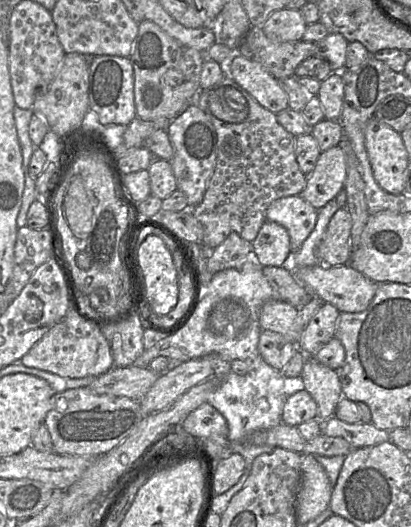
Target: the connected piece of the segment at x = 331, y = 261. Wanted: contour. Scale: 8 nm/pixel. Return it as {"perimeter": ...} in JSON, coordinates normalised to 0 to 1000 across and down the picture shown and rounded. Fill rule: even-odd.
{"perimeter":[[[830,393],[808,410],[771,472],[781,501],[818,507],[847,503],[854,491],[854,408]]]}

